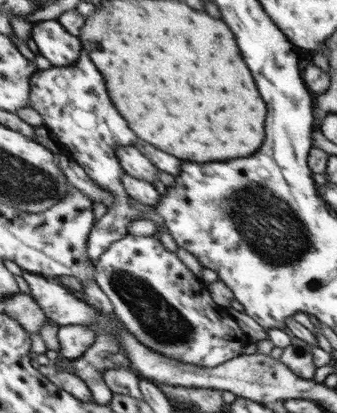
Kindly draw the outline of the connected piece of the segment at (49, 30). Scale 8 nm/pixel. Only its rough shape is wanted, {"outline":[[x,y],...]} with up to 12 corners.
{"outline":[[59,19],[37,22],[40,53],[55,67],[81,58],[81,38]]}

